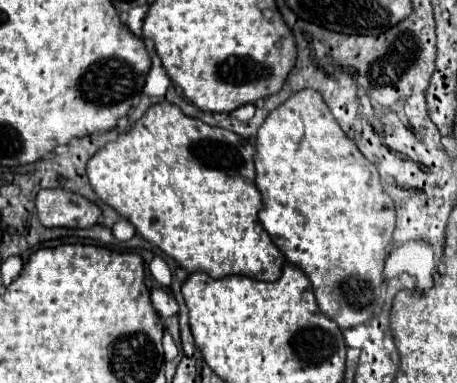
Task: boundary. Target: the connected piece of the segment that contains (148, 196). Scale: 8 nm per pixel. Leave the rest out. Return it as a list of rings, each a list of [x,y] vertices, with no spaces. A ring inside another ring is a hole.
[[[164,101],[152,105],[128,133],[104,145],[88,161],[88,179],[104,203],[114,207],[146,241],[160,247],[190,273],[204,271],[214,279],[246,275],[256,281],[276,281],[286,257],[272,243],[258,219],[258,211],[264,203],[254,181],[254,155],[256,147],[250,139],[186,117],[180,107]]]

